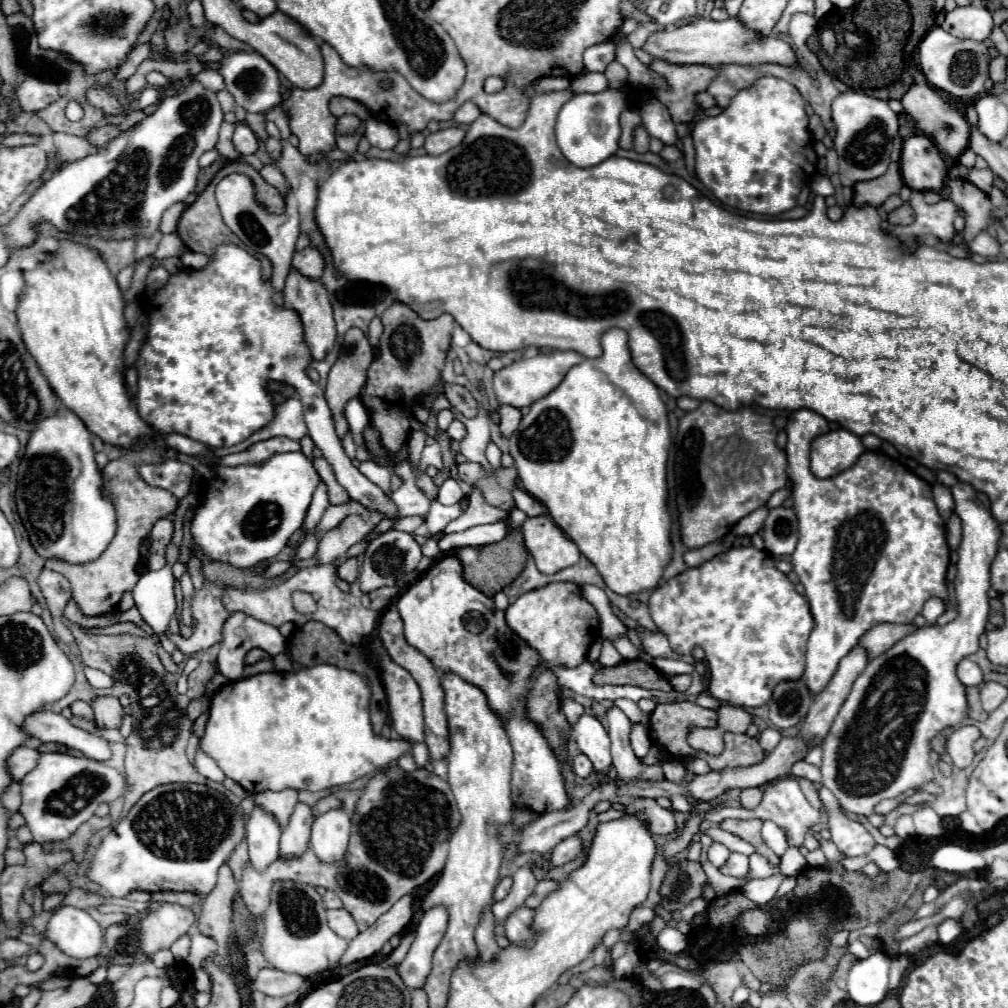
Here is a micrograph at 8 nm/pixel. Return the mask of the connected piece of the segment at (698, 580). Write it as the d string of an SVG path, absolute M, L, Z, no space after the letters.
M754 545L732 547L704 565L686 569L684 573L668 579L650 595L648 609L658 631L668 637L674 653L690 655L694 647L704 649L710 667L708 691L720 701L738 707L762 707L770 701L776 683L798 679L804 673L806 643L814 627L808 601L798 595L794 583L776 569L776 559Z

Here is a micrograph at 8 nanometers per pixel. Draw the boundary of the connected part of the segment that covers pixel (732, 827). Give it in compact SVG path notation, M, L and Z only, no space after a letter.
M726 819L724 823L720 823L720 827L722 827L724 831L730 831L730 833L738 835L740 839L744 839L744 841L752 843L752 845L754 845L754 849L756 849L756 853L764 855L764 857L766 857L766 859L770 859L772 863L778 863L778 861L780 861L780 859L778 859L778 857L776 857L772 851L768 851L766 843L762 841L762 835L760 835L762 821L758 821L758 819L750 819L750 821Z

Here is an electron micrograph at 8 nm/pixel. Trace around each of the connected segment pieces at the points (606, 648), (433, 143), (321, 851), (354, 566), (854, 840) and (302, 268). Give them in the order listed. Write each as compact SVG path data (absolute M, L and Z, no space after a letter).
M604 641L604 643L602 643L602 653L600 653L598 663L600 663L602 667L614 667L614 665L622 663L620 653L614 649L614 645L612 645L610 641Z
M448 127L448 129L440 129L436 133L430 133L426 137L426 143L424 143L424 149L430 153L430 155L442 155L444 151L450 151L452 147L458 147L464 139L466 131L460 129L460 127Z
M332 809L314 819L310 847L318 861L336 863L348 849L348 837L350 815L344 809Z
M352 557L352 559L348 559L346 563L342 563L336 573L338 573L338 577L344 579L346 583L354 583L356 577L358 577L358 563L356 563L356 559Z
M822 787L820 789L820 801L822 801L826 815L828 815L828 827L830 827L832 843L846 857L868 855L876 847L876 841L868 833L868 829L862 823L846 817L846 813L842 811L842 807L840 807L838 799L832 795L832 791Z
M306 247L304 251L298 251L294 253L294 259L292 259L292 267L308 277L308 279L320 279L322 275L322 269L324 269L324 261L322 261L322 255L312 249L312 247Z

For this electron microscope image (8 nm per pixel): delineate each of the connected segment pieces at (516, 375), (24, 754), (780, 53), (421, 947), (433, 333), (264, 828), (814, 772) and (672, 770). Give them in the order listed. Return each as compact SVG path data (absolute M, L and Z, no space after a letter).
M550 351L550 353L538 353L532 359L520 359L514 361L512 365L500 369L494 373L494 393L500 405L512 405L512 407L528 407L534 401L542 399L544 395L548 395L550 391L554 391L564 375L568 373L568 369L572 369L574 365L582 363L582 357L576 351Z
M18 747L8 759L8 767L12 771L12 777L22 779L26 773L30 773L38 765L38 759L40 759L40 753L36 749Z
M696 17L694 21L688 21L684 25L672 25L662 31L652 33L646 39L642 49L654 59L662 59L672 65L690 65L690 63L698 63L698 65L728 65L728 63L794 65L796 63L796 55L786 41L776 39L776 37L760 37L754 31L746 29L738 19L712 21L712 19Z
M434 907L432 911L424 913L406 959L396 965L398 975L410 989L424 985L424 979L428 977L428 971L432 967L432 953L444 937L446 923L448 915L444 915L442 907Z
M392 303L382 313L384 331L378 339L378 355L368 367L366 385L360 391L360 399L364 407L370 411L372 425L380 433L382 445L390 455L396 455L410 435L410 407L424 395L430 395L436 387L448 397L454 411L464 417L476 417L478 403L470 395L470 391L462 385L446 383L440 373L446 365L446 353L452 341L454 319L450 315L440 315L432 321L420 319L408 305Z
M254 807L246 829L250 863L256 871L264 871L278 859L278 839L282 831L278 823L272 819L272 815L260 811L260 807Z
M794 763L790 771L792 771L794 777L804 777L804 779L810 779L812 783L820 783L822 781L820 769L818 767L812 767L808 763Z
M662 763L662 767L664 767L664 775L666 775L666 779L670 779L670 781L674 781L674 783L678 783L678 785L682 785L684 781L684 765L682 763Z

